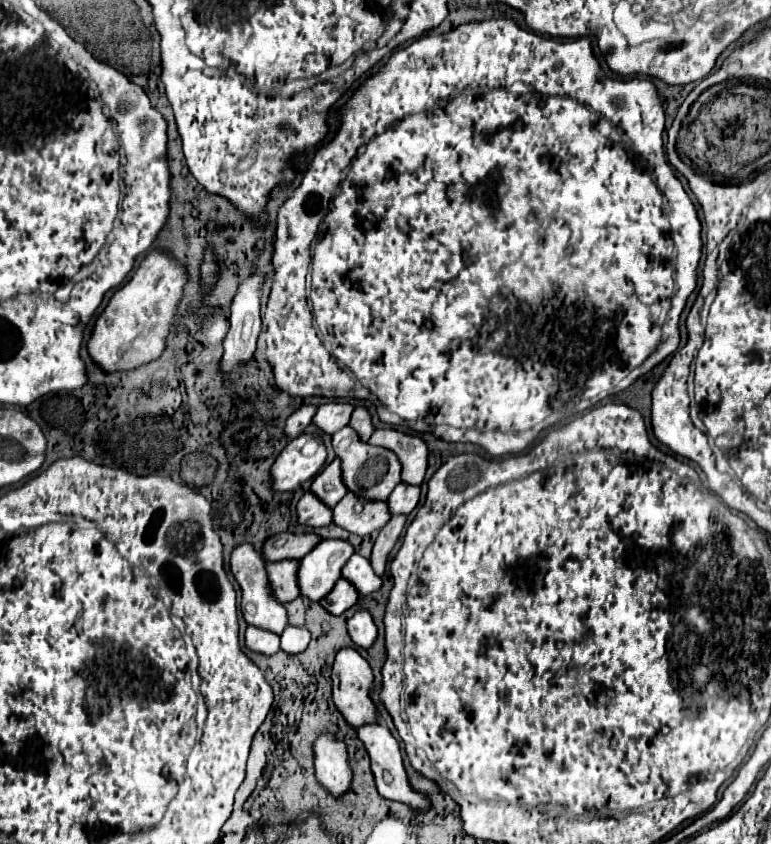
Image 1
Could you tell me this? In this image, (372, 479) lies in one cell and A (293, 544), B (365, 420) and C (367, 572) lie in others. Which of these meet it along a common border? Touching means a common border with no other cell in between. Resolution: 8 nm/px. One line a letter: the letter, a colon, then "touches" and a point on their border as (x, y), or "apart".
A: apart
B: touches (357, 433)
C: apart

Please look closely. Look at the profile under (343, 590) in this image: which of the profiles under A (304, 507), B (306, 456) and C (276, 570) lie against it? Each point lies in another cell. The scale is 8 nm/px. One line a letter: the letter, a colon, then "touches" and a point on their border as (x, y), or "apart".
A: apart
B: apart
C: apart

